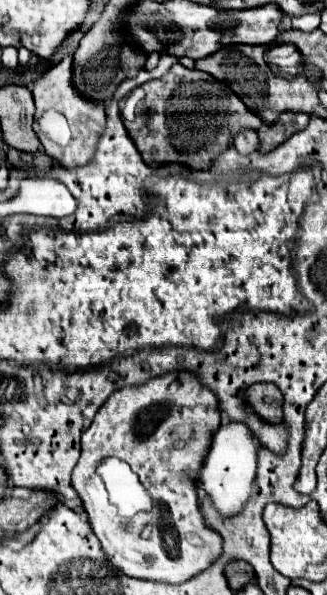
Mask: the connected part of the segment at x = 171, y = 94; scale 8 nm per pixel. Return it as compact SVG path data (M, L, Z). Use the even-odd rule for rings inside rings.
M179 62L173 64L163 78L149 80L141 88L145 96L137 104L135 122L125 122L125 128L149 164L179 162L191 168L205 168L219 152L231 146L237 130L259 130L263 124L225 82L211 74L189 70Z

